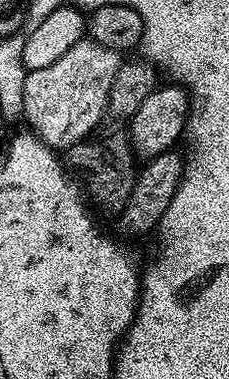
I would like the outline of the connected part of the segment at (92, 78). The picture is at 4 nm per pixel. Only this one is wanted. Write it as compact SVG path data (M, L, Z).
M82 39L50 67L32 69L26 79L22 112L28 116L36 136L53 151L67 151L91 138L96 124L110 109L112 88L121 64L121 54L97 41Z

